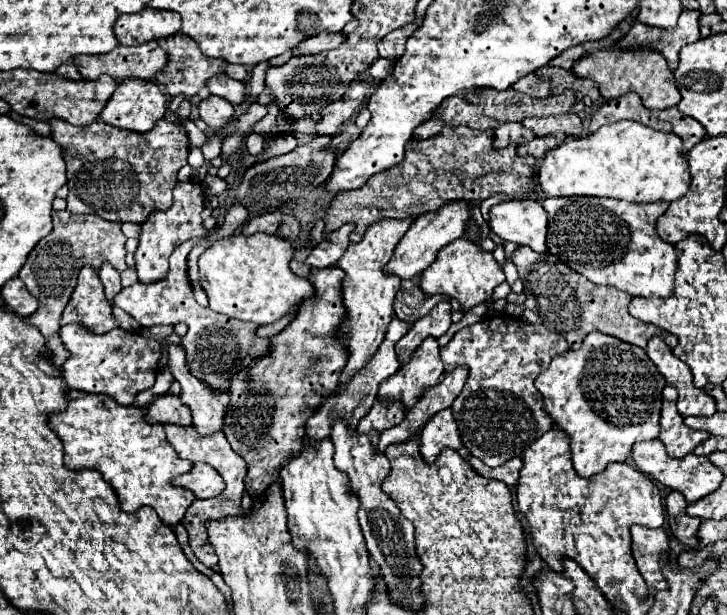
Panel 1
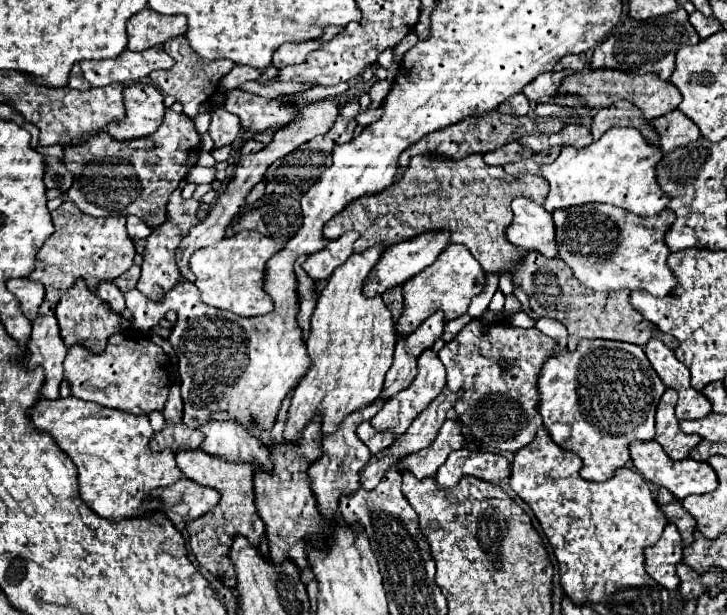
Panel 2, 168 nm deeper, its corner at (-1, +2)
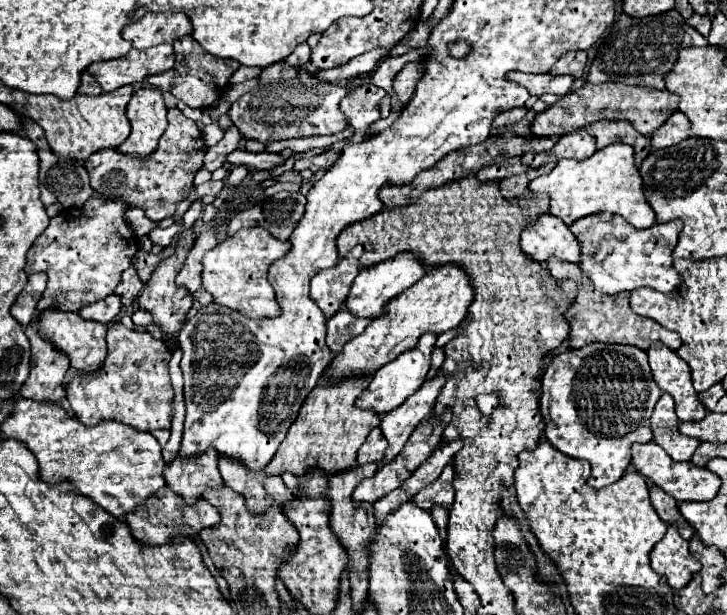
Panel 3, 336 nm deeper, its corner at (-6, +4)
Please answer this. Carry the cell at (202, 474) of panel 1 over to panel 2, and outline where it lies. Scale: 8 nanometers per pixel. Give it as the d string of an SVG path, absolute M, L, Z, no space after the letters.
M183 477L173 483L173 487L159 489L157 497L165 501L163 511L173 523L187 523L215 507L221 495L217 495L213 487L201 487L201 483L193 483Z

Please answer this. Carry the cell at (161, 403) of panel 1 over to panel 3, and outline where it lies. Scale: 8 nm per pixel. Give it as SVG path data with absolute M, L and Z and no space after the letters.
M214 449L204 455L190 457L188 461L184 457L176 457L164 467L164 477L166 485L184 497L186 505L198 501L206 489L218 489L224 485L218 471L218 453L214 453Z

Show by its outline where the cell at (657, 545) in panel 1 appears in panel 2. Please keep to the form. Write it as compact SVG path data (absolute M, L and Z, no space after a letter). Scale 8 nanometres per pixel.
M669 523L661 535L661 539L645 549L645 571L665 589L677 589L679 577L675 573L675 565L681 563L681 537L677 527Z

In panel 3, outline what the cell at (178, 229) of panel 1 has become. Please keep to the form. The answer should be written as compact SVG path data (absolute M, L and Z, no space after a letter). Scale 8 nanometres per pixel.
M188 229L188 231L184 231L182 237L178 239L178 245L176 245L174 255L168 257L168 259L164 259L164 261L158 265L158 269L152 273L150 281L144 285L142 295L140 295L140 299L138 299L138 307L140 307L142 311L148 311L148 313L152 315L154 323L156 323L156 325L160 327L160 331L162 331L164 341L170 343L170 345L178 345L178 333L180 333L182 325L188 321L186 315L188 315L188 311L190 311L190 307L192 307L192 297L190 297L190 293L188 293L184 287L178 287L178 285L174 283L174 277L176 277L178 271L182 269L182 265L184 265L184 261L186 261L186 253L192 249L192 245L194 245L194 237L192 237L192 229Z

